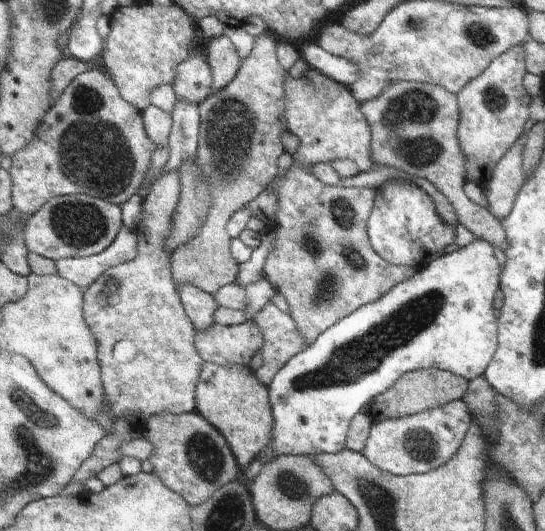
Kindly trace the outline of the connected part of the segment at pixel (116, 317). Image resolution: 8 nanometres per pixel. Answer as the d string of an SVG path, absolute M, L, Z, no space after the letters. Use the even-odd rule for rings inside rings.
M176 170L163 173L151 183L150 191L141 202L141 218L135 227L136 237L139 239L137 256L133 260L108 268L82 294L83 318L98 344L97 358L106 403L104 408L115 424L123 418L131 421L148 420L159 413L180 415L196 410L195 389L204 360L196 351L196 330L174 285L170 252L166 249L166 240L170 238L172 219L178 207L181 190L180 174Z

